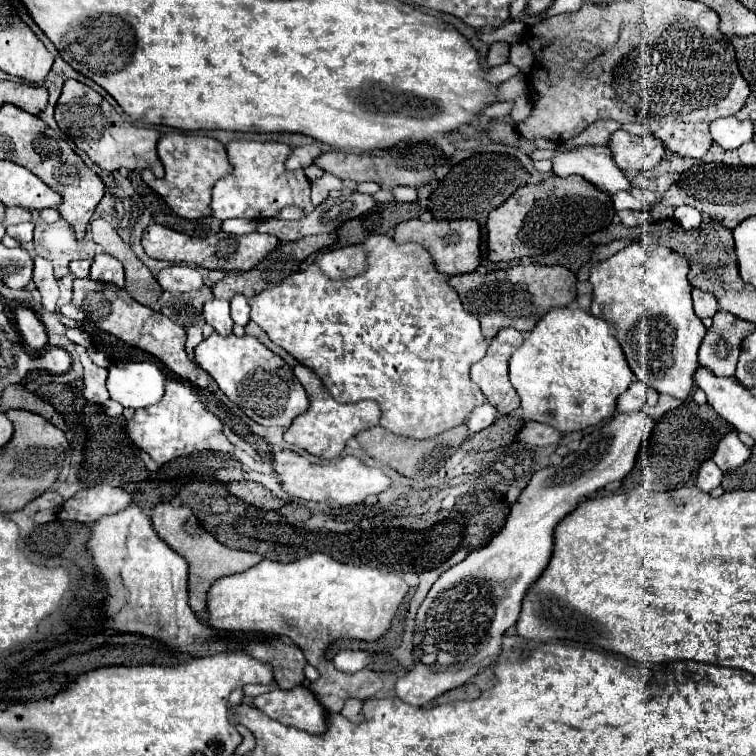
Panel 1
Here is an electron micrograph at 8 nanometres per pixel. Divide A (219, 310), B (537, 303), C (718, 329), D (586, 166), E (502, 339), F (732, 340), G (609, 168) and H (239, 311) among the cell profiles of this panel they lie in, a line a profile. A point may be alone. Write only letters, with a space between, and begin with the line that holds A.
A
B
C F
D G
E
H

